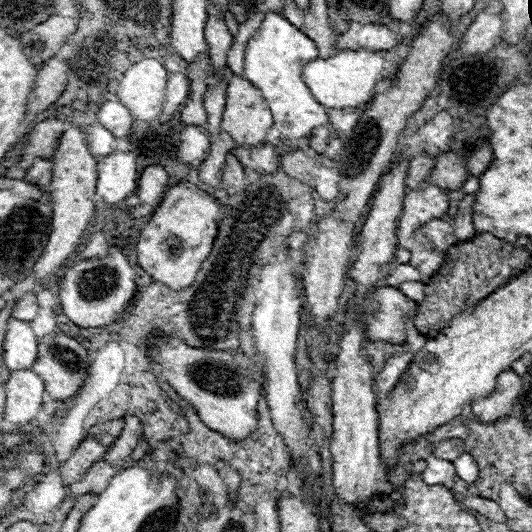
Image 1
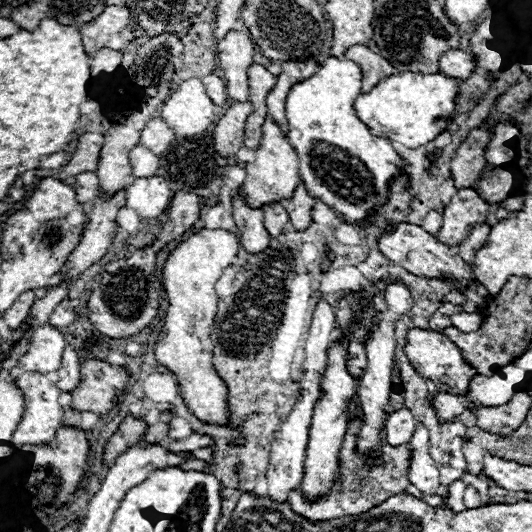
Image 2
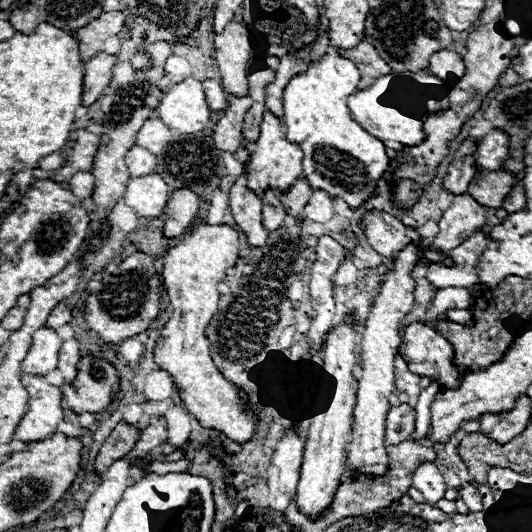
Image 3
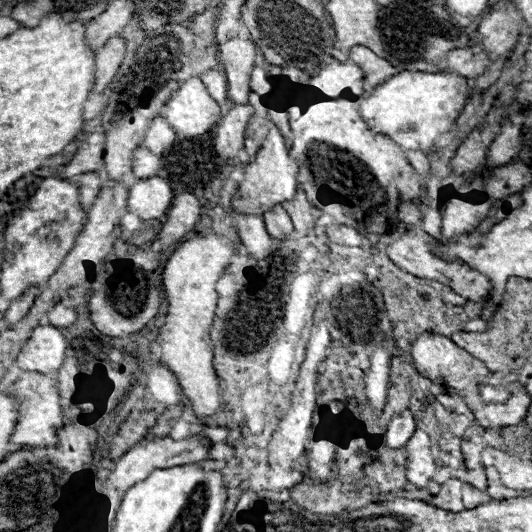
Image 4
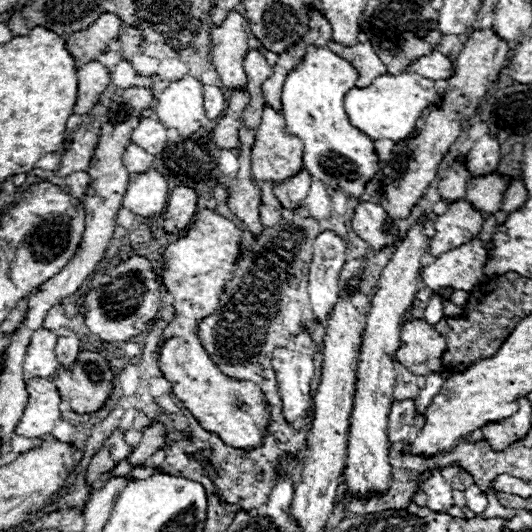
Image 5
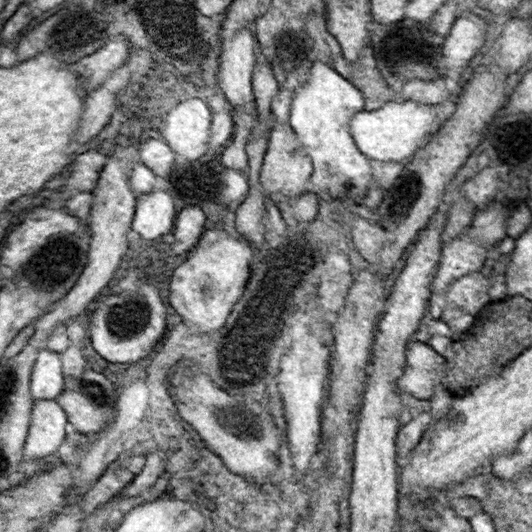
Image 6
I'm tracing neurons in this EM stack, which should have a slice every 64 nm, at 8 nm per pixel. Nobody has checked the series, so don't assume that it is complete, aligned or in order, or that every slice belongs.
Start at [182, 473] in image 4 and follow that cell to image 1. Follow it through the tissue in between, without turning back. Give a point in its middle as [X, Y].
[131, 528]

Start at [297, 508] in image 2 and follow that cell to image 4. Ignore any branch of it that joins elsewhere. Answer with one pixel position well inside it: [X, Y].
[363, 470]

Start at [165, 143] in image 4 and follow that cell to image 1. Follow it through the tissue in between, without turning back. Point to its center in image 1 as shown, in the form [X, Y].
[114, 115]

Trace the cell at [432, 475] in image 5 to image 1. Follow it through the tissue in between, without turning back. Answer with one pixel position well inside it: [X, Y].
[439, 472]

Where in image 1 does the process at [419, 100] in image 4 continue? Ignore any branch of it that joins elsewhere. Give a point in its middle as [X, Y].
[347, 79]

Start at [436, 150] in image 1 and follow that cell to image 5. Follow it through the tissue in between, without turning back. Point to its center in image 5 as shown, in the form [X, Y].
[483, 160]

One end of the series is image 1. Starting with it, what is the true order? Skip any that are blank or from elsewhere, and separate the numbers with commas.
1, 6, 5, 3, 2, 4

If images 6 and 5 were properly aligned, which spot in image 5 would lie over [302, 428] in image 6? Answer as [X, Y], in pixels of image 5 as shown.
[296, 404]

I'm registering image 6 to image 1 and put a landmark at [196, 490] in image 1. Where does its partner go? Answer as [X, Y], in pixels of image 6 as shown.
[212, 531]

